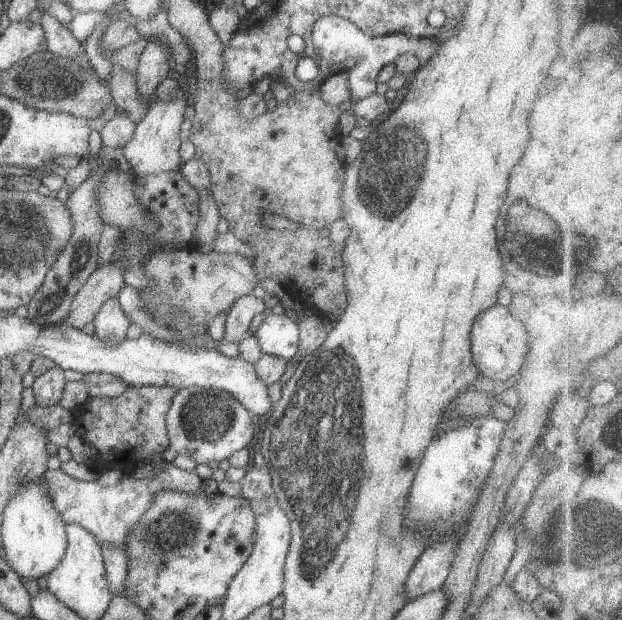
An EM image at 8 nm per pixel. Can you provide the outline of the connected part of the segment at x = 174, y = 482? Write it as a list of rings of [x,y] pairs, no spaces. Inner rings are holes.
[[[166,462],[164,470],[158,475],[144,474],[128,476],[111,487],[102,487],[98,482],[85,482],[70,477],[61,469],[49,470],[43,473],[43,481],[47,486],[47,495],[50,496],[52,505],[58,513],[61,513],[65,524],[78,524],[87,529],[100,543],[100,545],[113,545],[122,548],[127,555],[125,541],[133,525],[149,508],[153,497],[162,490],[174,490],[177,492],[194,492],[206,494],[201,490],[203,481],[195,472],[187,472]]]

